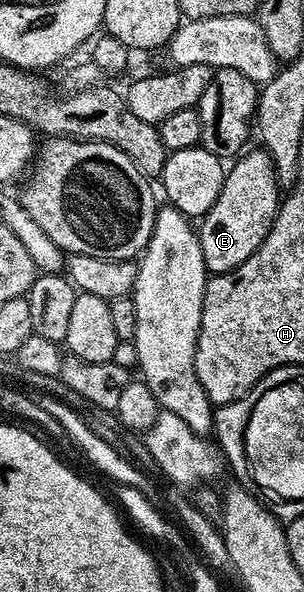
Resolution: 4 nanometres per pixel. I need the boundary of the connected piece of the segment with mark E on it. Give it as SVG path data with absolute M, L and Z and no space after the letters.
M265 149L258 150L240 154L226 168L221 193L217 201L213 201L213 209L202 216L200 223L203 224L198 224L201 257L211 275L235 271L242 263L249 261L275 223L275 214L281 202L281 188L269 153Z

